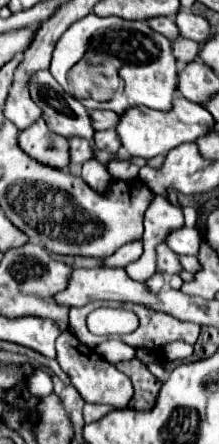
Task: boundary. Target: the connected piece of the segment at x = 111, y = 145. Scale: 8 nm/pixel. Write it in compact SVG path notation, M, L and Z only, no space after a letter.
M109 129L109 131L95 131L93 141L95 141L97 149L109 151L109 153L117 153L121 149L121 143L119 143L117 133L113 129Z

